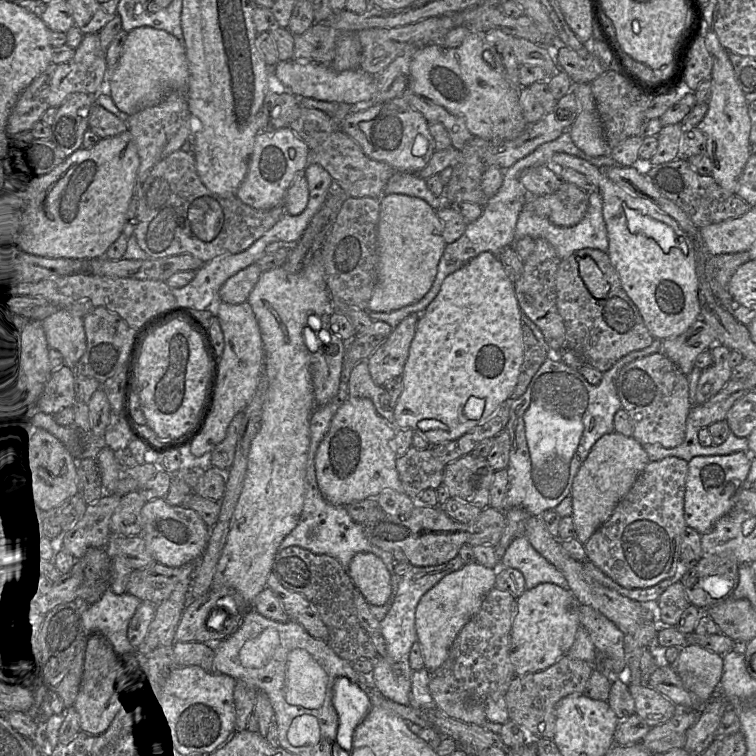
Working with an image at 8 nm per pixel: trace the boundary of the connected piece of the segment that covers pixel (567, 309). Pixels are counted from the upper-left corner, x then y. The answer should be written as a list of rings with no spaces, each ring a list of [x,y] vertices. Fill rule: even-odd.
[[[584,248],[562,259],[556,272],[555,283],[556,305],[566,328],[565,349],[571,350],[582,361],[583,365],[604,373],[630,352],[647,348],[653,343],[655,338],[647,329],[638,308],[624,291],[619,275],[606,252],[599,249]],[[583,257],[591,257],[609,282],[610,290],[605,298],[594,298],[580,277],[579,262]]]

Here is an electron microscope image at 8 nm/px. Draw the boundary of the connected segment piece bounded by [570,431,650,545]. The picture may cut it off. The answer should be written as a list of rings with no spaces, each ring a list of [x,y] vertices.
[[[617,432],[603,435],[591,448],[572,484],[572,518],[576,539],[583,545],[613,514],[639,474],[650,462],[643,446],[634,438]]]

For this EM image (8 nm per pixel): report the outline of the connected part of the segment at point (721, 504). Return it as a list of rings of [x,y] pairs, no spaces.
[[[736,452],[729,455],[696,456],[688,462],[684,497],[684,517],[687,526],[704,535],[733,508],[744,489],[752,458],[751,453]]]

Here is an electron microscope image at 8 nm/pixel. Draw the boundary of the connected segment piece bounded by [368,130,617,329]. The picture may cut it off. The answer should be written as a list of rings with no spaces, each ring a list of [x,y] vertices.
[[[569,130],[559,136],[557,139],[544,143],[537,147],[532,153],[518,160],[515,164],[506,170],[503,170],[503,183],[497,193],[491,197],[487,204],[483,207],[481,216],[475,221],[468,223],[464,234],[455,242],[446,244],[444,252],[438,264],[438,270],[435,280],[430,290],[425,296],[416,303],[407,305],[398,310],[391,312],[368,312],[372,321],[382,321],[387,323],[391,328],[396,328],[399,323],[410,314],[417,313],[421,315],[426,307],[434,300],[440,291],[441,285],[445,278],[460,269],[472,258],[482,252],[491,252],[499,258],[499,254],[504,248],[515,243],[515,227],[520,213],[525,204],[531,199],[531,194],[523,186],[520,181],[520,174],[530,167],[540,165],[551,165],[551,159],[556,153],[566,153],[587,160],[588,162],[598,166],[600,169],[605,169],[615,164],[610,155],[602,157],[591,157],[580,150],[572,141]]]

